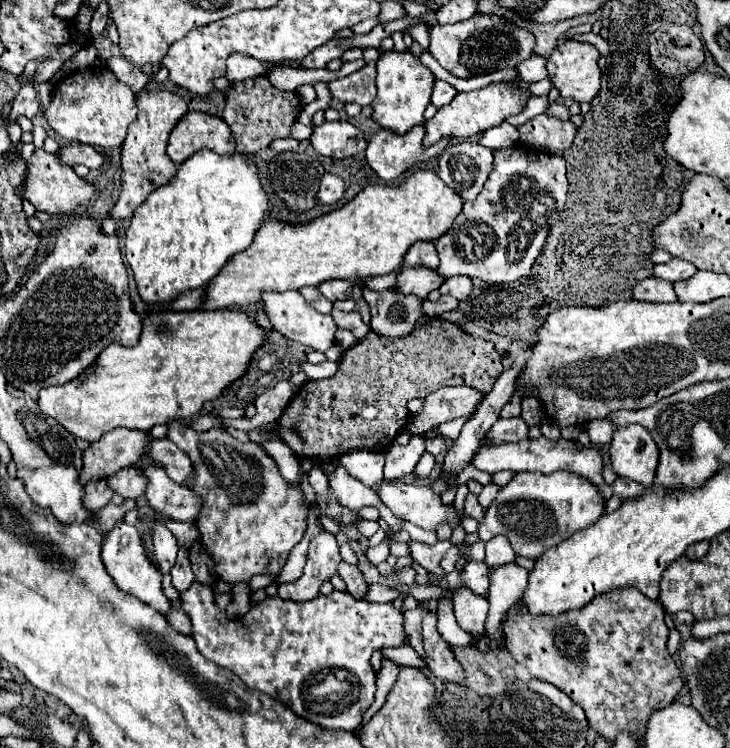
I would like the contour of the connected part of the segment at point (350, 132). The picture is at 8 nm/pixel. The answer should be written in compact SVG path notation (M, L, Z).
M325 120L321 126L315 126L311 144L319 154L331 158L355 156L357 152L363 152L367 148L367 140L361 128L353 126L347 120L337 120L337 122Z

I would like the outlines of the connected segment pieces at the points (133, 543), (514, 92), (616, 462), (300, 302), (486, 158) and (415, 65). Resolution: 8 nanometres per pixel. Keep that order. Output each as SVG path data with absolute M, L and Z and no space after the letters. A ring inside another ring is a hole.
M125 522L115 524L115 528L103 540L101 558L103 558L103 564L105 564L107 572L111 572L111 578L115 580L115 584L123 592L127 592L131 596L137 596L139 600L143 600L145 604L149 604L151 608L155 608L161 614L171 612L173 602L163 594L163 588L161 588L163 574L159 572L159 568L149 558L149 554L145 550L145 544L143 544L143 538L141 538L141 532L135 526L127 526Z
M517 76L515 80L509 82L499 82L499 84L489 84L485 88L479 90L471 90L471 92L459 92L451 104L441 106L439 112L425 122L425 138L423 144L431 146L435 144L439 138L443 136L451 136L451 138L467 138L479 132L485 132L491 126L501 124L505 118L519 114L521 110L525 110L527 100L529 100L531 92L529 92L529 82L523 80L521 76Z
M639 424L623 426L611 440L611 464L619 476L627 476L643 486L651 486L659 464L659 446L647 428Z
M297 290L265 292L263 294L263 304L265 304L265 312L267 312L273 328L277 332L281 332L283 336L287 336L289 340L301 342L303 346L307 346L311 350L319 350L319 352L327 352L335 344L335 336L333 334L337 330L337 324L333 322L333 318L313 310Z
M457 142L439 156L437 174L463 200L475 200L493 168L493 150L479 142Z
M383 50L377 60L377 98L373 106L373 120L377 120L383 128L391 128L395 132L407 132L417 124L423 124L423 112L431 102L435 74L421 64L417 56L409 50Z

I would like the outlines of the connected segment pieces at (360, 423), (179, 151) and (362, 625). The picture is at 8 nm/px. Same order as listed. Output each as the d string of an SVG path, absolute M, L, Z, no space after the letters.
M439 316L429 318L427 324L399 340L369 332L365 340L357 342L353 348L343 352L335 376L325 380L309 380L299 388L297 396L289 402L289 406L277 422L277 436L293 450L297 458L311 462L335 460L347 454L349 450L361 448L389 450L389 444L393 444L397 434L409 424L409 410L405 404L411 398L425 398L437 388L457 384L469 384L473 388L489 392L501 372L501 356L497 354L493 342L475 338L469 332L461 330L457 324L441 320Z
M187 112L185 118L171 130L167 154L175 164L181 164L205 146L223 156L235 152L235 140L227 122L205 112Z
M193 582L179 598L181 608L189 614L193 624L193 638L199 652L229 670L233 670L249 688L261 690L271 698L287 704L297 716L329 728L329 730L357 730L365 710L373 704L375 694L375 670L369 662L371 652L381 646L407 644L403 628L403 610L397 610L393 602L377 604L357 600L351 594L333 592L329 596L315 596L313 600L295 602L279 596L267 596L255 602L253 608L241 618L227 618L225 610L215 604L213 590L203 582Z

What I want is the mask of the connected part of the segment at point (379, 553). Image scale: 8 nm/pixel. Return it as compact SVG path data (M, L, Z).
M385 538L383 544L379 544L379 546L367 550L367 558L369 558L371 564L381 564L381 562L387 560L387 556L389 556L389 544L387 544L387 542L389 542L389 540Z

